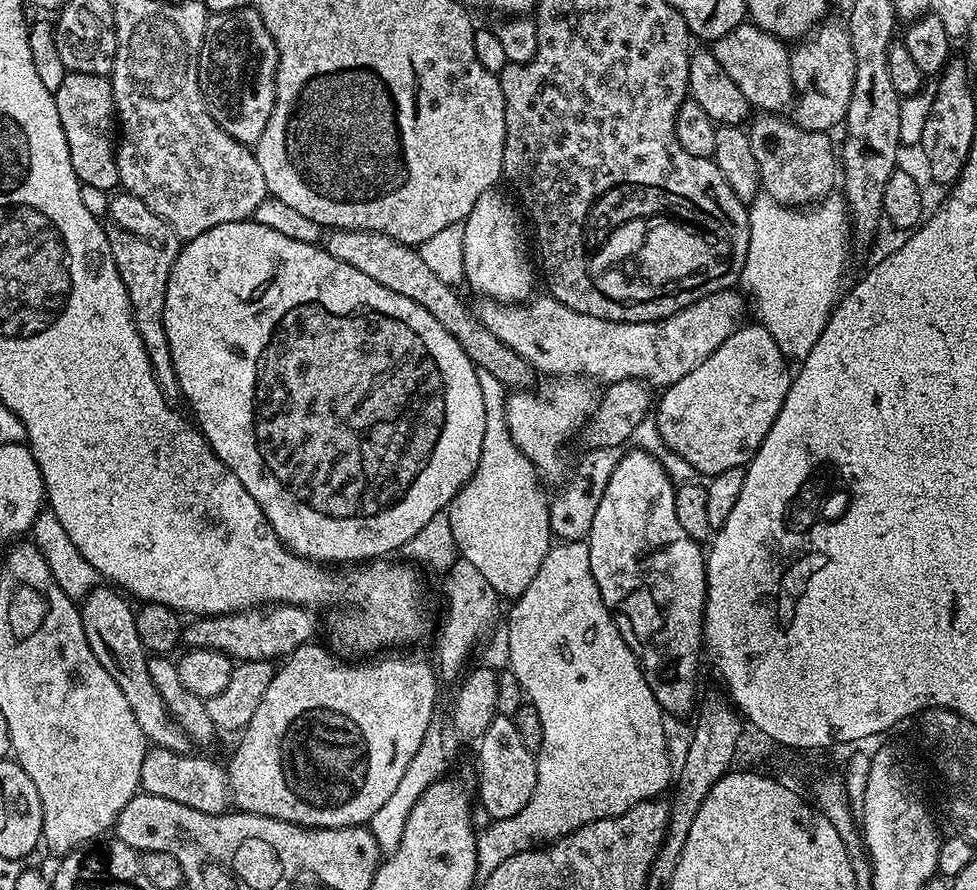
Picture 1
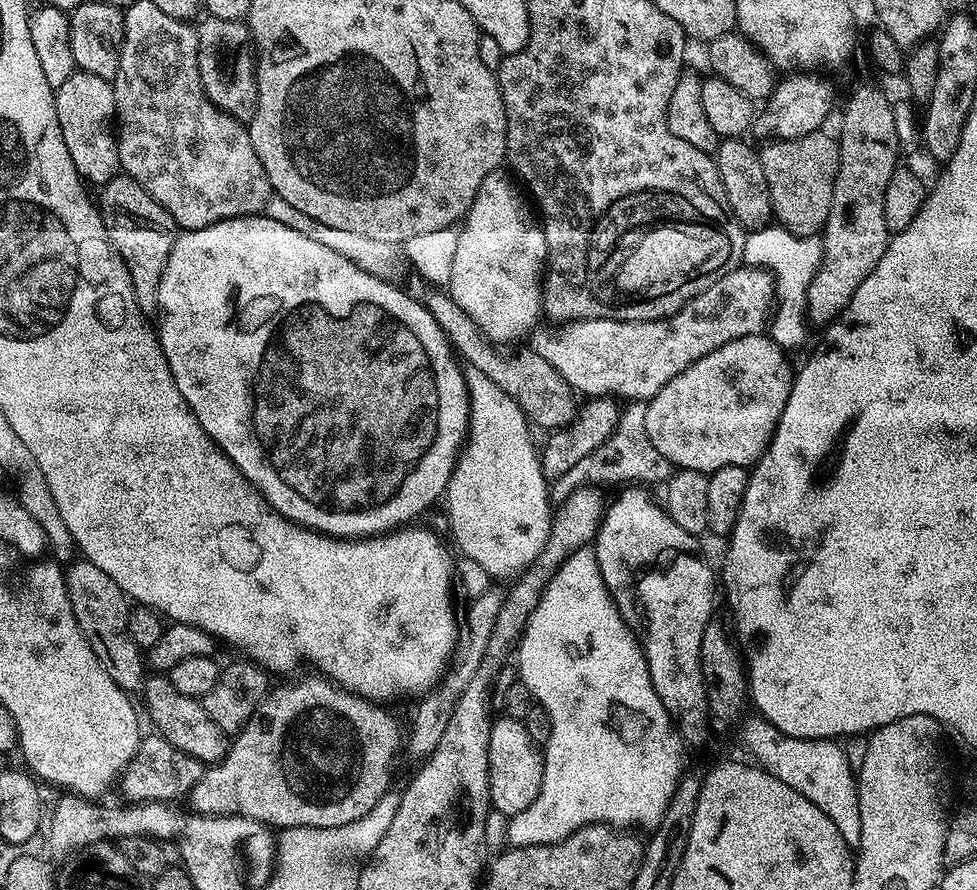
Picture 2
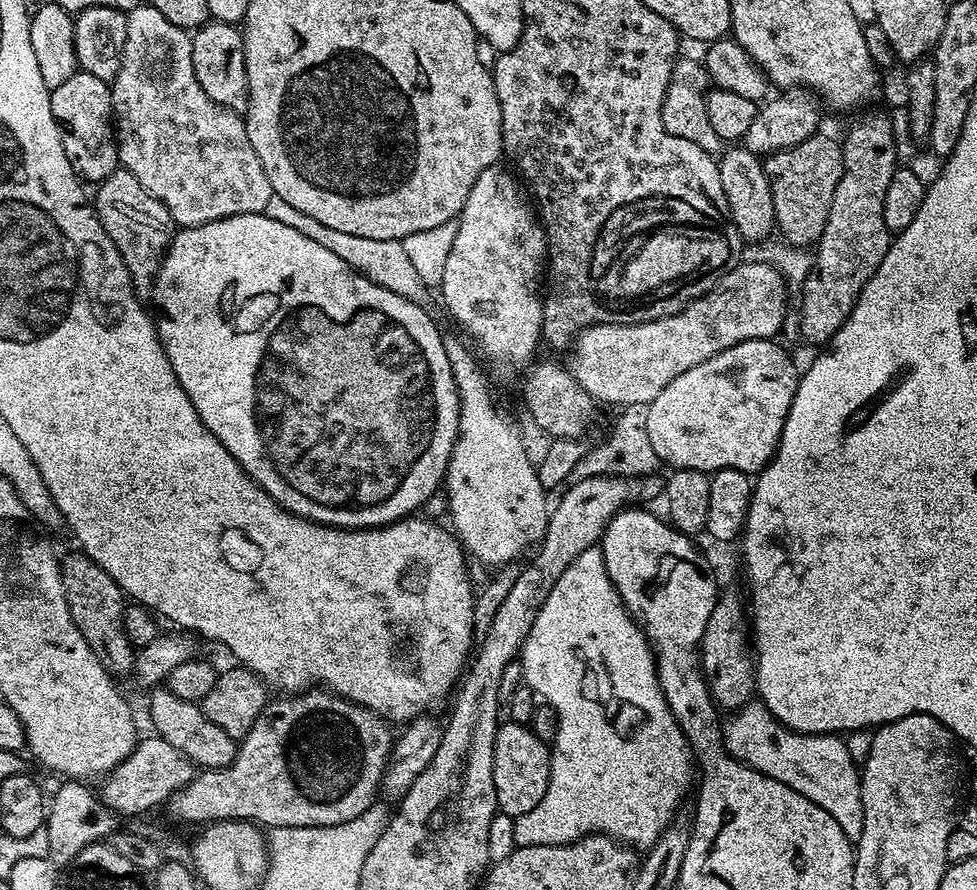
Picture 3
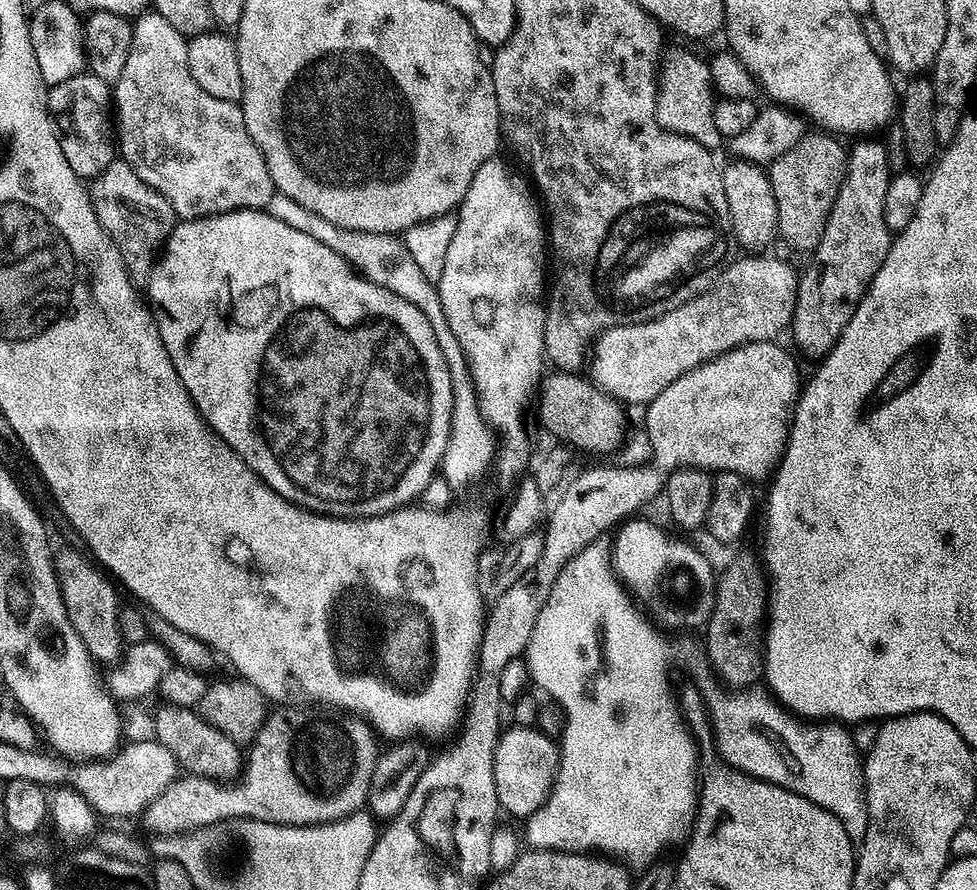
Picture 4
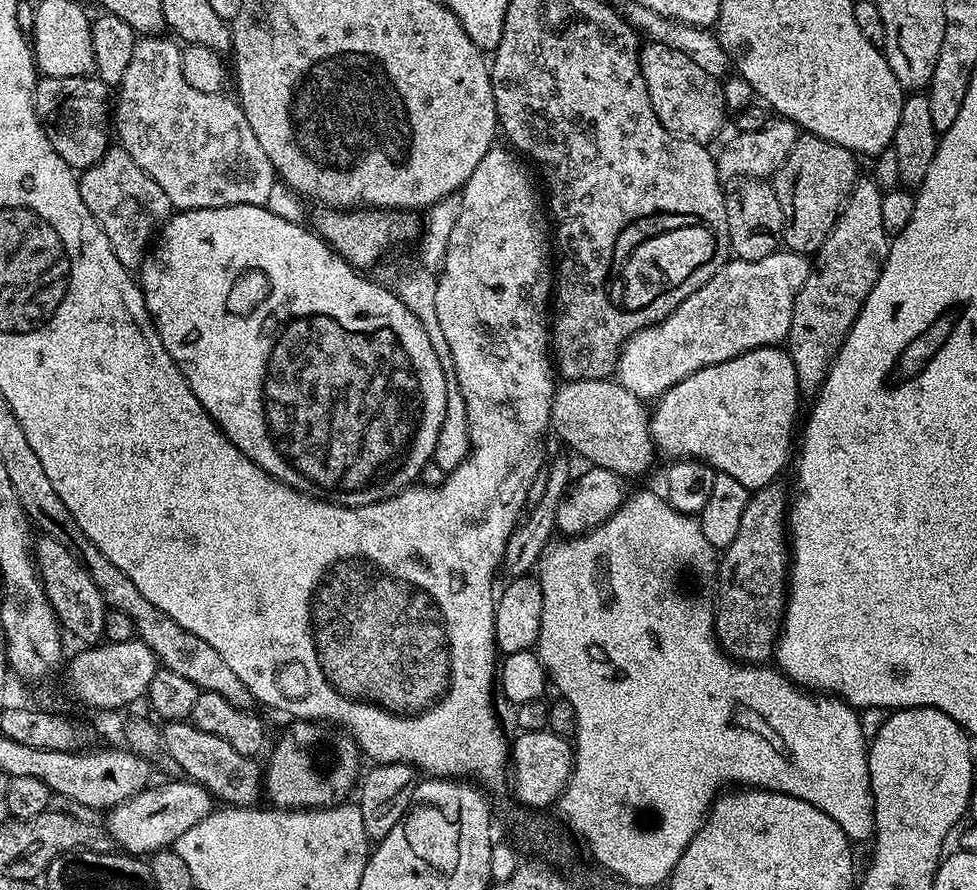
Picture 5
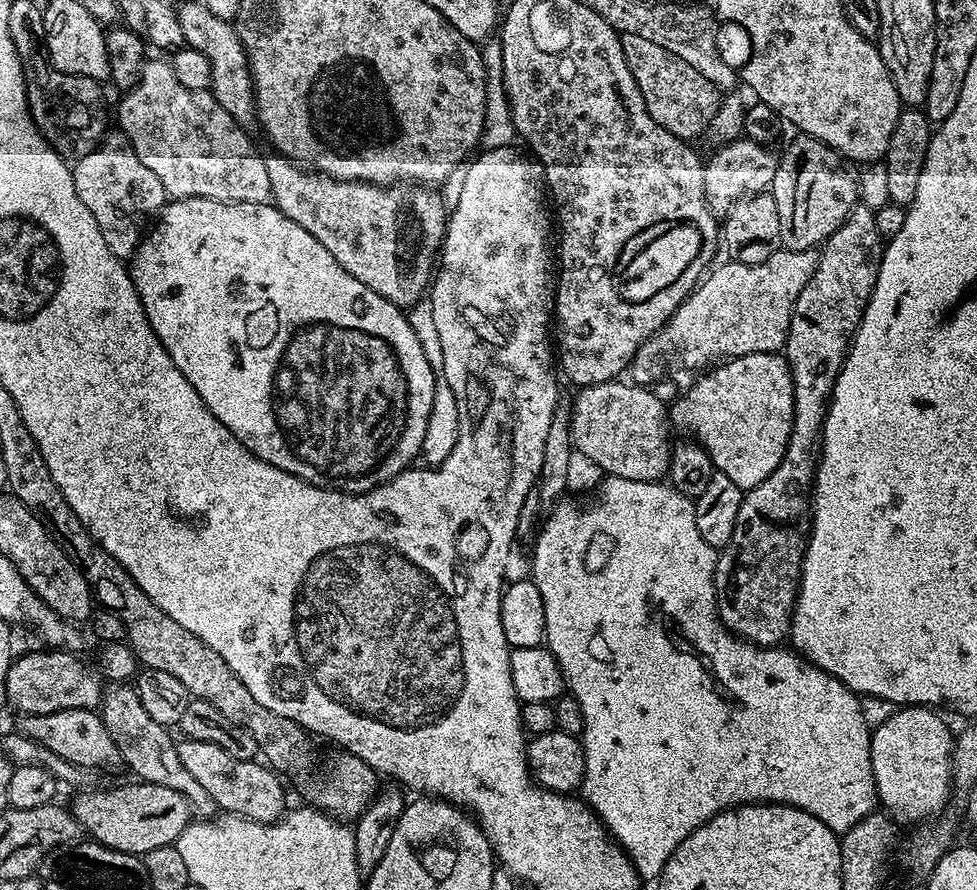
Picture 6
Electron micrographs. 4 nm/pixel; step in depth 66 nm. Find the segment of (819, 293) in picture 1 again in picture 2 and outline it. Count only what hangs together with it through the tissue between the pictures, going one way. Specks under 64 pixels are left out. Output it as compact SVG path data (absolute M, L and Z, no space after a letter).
M761 226L745 235L743 263L771 275L774 281L774 311L770 316L770 335L779 348L791 350L802 347L808 340L810 293L822 267L824 246L815 235L796 236L789 228L772 227Z

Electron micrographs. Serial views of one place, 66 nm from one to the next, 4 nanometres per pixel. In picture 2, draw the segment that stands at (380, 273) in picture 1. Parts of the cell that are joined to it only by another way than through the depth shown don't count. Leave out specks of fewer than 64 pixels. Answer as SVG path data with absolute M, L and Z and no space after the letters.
M420 278L413 279L406 284L407 291L424 305L425 310L434 318L434 322L438 322L440 329L448 335L459 359L467 367L482 370L482 374L486 374L490 382L502 386L502 390L506 390L506 394L510 394L510 398L518 402L525 417L536 428L538 426L555 430L571 422L574 415L574 389L564 381L562 374L558 374L558 370L554 370L554 366L550 366L550 362L546 362L546 358L542 358L542 354L538 354L531 346L499 348L496 345L499 343L477 326L474 318L470 318L470 314L466 314L466 310L462 310L462 306L452 300L451 295L443 287L429 286Z

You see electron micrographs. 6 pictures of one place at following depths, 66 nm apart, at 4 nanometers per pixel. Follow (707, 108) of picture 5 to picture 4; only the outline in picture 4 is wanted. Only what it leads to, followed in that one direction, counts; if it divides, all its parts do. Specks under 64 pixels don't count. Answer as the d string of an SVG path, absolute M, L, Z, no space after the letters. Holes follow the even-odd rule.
M669 47L658 65L656 86L656 117L667 132L690 138L702 146L719 149L722 138L714 124L714 112L718 103L712 86L709 61L687 52L684 48ZM669 51L669 52L668 52ZM713 96L713 97L712 97Z

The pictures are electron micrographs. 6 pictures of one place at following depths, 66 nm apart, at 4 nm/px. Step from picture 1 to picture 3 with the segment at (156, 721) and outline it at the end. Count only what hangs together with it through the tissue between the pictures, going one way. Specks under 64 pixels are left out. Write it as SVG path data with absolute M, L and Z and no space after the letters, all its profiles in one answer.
M86 555L63 557L60 565L60 577L66 594L66 602L70 606L70 614L74 618L74 626L88 640L88 645L102 662L102 666L110 674L116 672L131 673L134 668L134 645L126 638L124 633L124 610L126 597L120 588Z

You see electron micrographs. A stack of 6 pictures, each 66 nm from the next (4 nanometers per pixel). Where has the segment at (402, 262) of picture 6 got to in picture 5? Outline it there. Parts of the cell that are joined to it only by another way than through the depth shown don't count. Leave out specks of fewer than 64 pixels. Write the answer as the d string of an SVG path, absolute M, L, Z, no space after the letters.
M327 206L319 210L314 225L316 235L357 270L368 270L364 268L370 267L391 244L408 244L420 239L422 220L412 210L341 210Z

